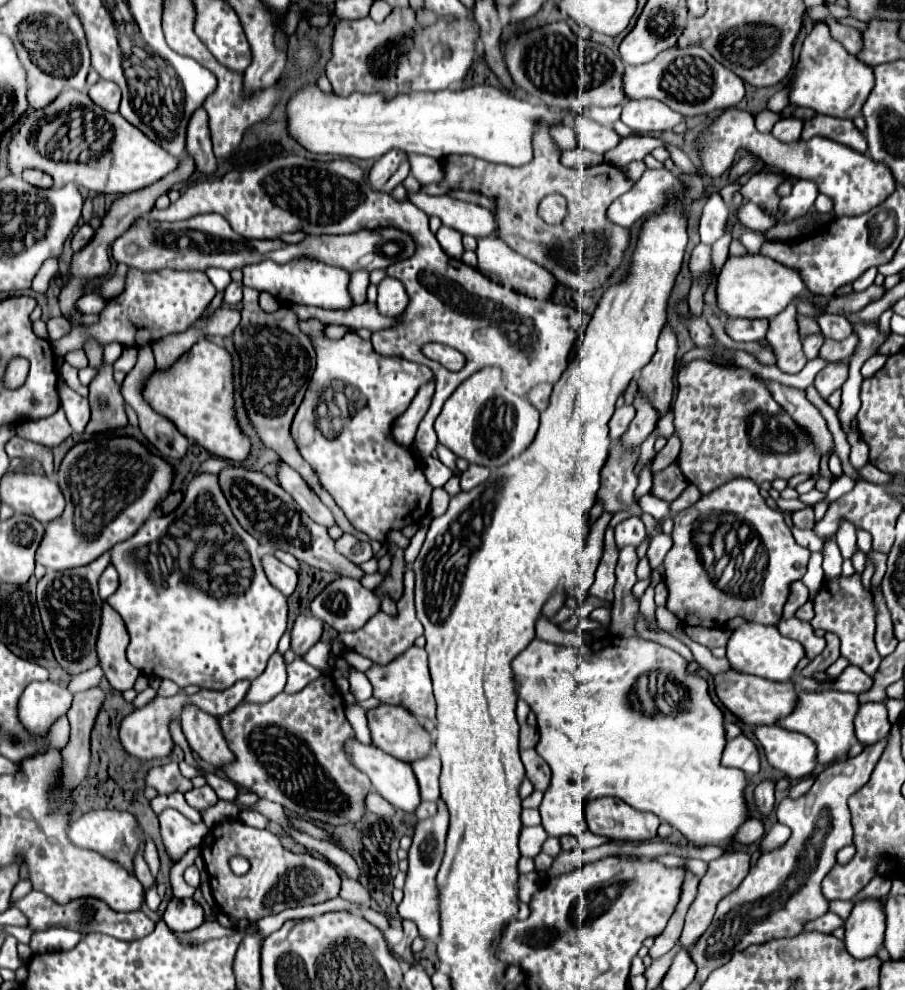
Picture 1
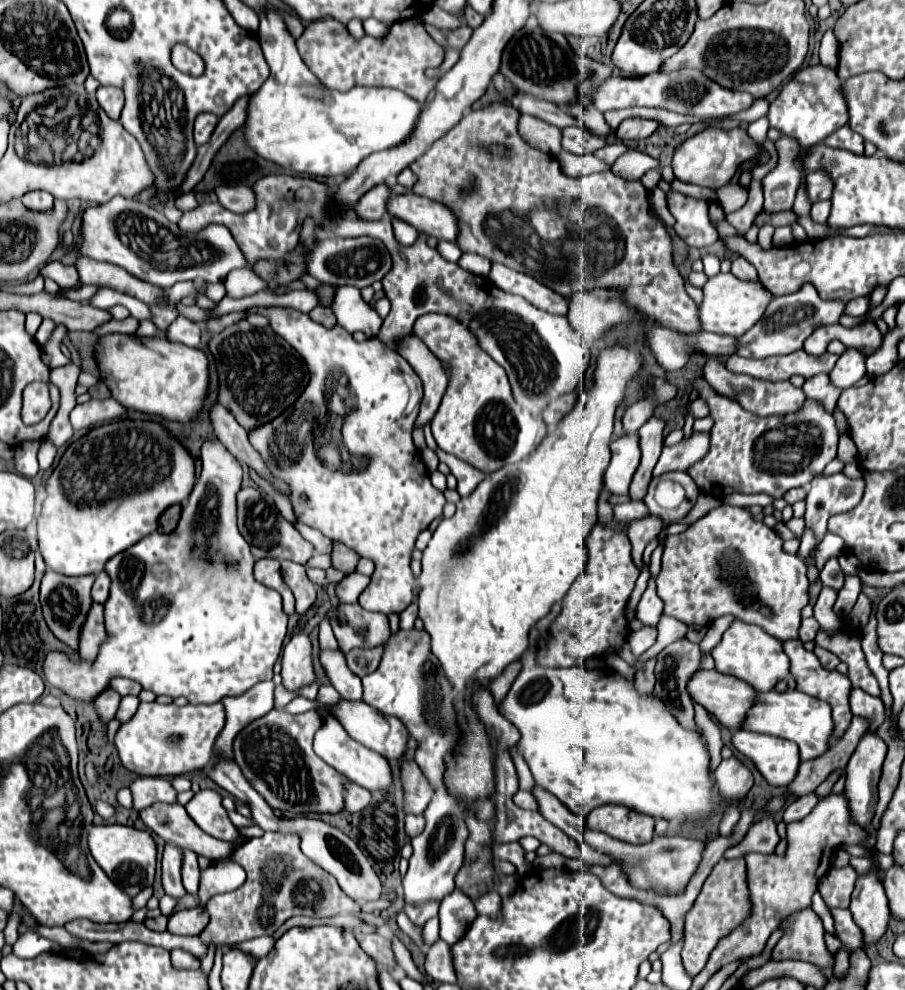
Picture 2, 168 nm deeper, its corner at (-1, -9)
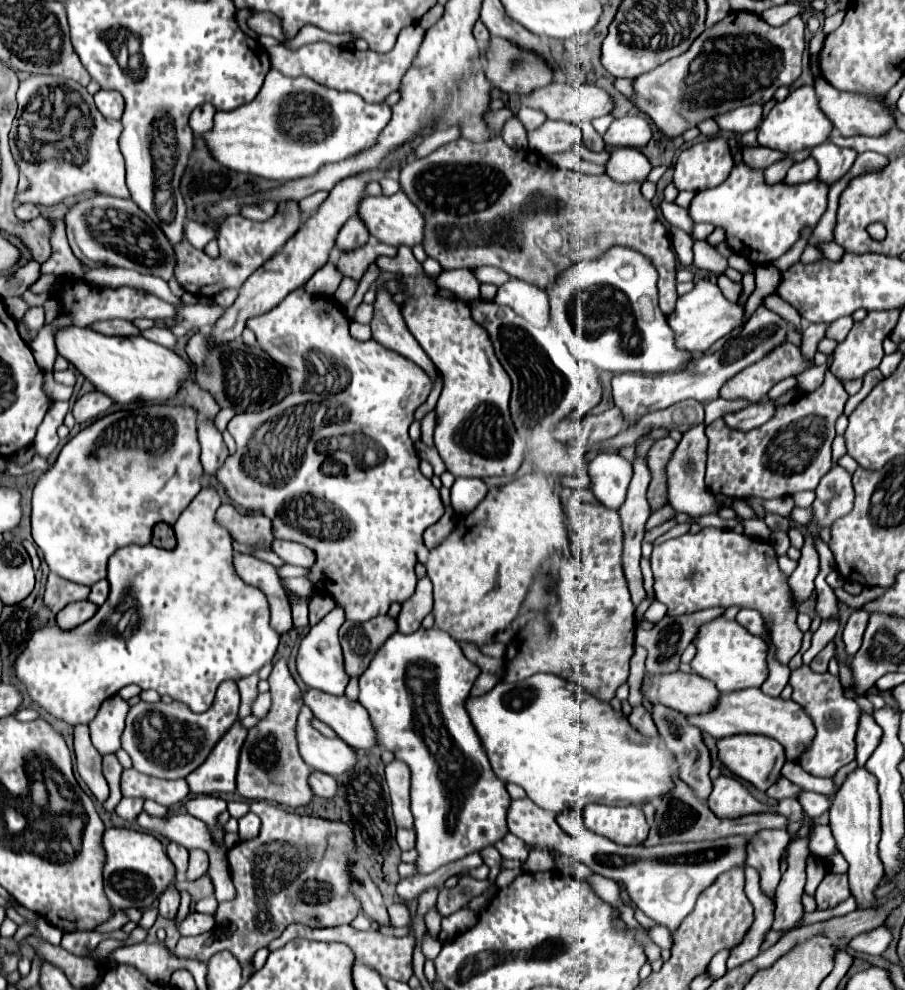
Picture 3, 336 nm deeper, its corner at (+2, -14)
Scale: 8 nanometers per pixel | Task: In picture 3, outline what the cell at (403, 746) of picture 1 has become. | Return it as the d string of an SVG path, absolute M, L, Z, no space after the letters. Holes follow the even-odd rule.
M319 690L305 692L305 704L321 722L331 726L335 734L351 748L369 750L377 746L377 734L367 710L345 696L333 696Z

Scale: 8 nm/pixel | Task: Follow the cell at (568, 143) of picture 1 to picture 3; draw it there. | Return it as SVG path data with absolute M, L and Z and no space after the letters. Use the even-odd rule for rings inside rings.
M523 106L517 112L517 118L519 118L519 122L523 126L529 126L529 128L533 128L533 126L537 128L537 126L541 126L547 120L547 116L541 110L533 110L533 108L527 108L527 106Z

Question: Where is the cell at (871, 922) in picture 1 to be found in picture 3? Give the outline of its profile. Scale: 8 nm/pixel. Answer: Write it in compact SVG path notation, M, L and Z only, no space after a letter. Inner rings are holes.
M867 768L853 770L843 786L833 796L833 806L829 810L831 814L831 832L837 842L837 850L843 854L843 858L849 862L849 888L851 896L857 902L857 910L873 908L875 906L875 890L879 888L879 882L883 878L883 862L879 860L877 844L881 836L881 802L877 794L877 782L875 776Z

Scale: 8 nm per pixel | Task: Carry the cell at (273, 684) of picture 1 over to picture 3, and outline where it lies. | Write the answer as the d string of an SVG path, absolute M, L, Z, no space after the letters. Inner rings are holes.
M237 722L223 734L217 746L211 750L209 758L193 770L185 780L195 794L215 794L215 792L233 792L235 790L235 774L241 744L247 736L247 728Z

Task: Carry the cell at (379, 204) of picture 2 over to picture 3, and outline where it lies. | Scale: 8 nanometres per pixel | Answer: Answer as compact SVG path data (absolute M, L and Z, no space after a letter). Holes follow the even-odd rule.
M353 216L339 230L335 244L337 244L339 250L353 250L353 248L367 244L367 240L369 240L369 230L367 230L365 222L361 222L359 216Z

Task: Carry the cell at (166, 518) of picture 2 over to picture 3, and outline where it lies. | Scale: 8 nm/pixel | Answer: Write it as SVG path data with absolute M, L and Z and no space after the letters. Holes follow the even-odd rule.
M159 522L155 528L153 528L153 540L151 540L155 546L159 548L167 548L171 550L175 546L175 532L173 532L173 526L165 524L165 522Z

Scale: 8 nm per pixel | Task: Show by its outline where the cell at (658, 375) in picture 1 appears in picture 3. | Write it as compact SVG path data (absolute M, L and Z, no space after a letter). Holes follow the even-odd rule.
M635 456L633 462L633 480L629 484L629 492L627 492L627 500L623 502L623 506L619 508L619 516L621 516L621 524L623 524L623 532L625 532L625 548L623 548L623 572L625 578L629 582L629 592L631 592L631 600L635 606L639 606L645 600L645 588L643 588L643 576L641 576L641 542L643 542L643 534L645 534L645 522L651 516L651 506L647 502L647 486L651 482L651 472L649 466L645 462L645 456Z

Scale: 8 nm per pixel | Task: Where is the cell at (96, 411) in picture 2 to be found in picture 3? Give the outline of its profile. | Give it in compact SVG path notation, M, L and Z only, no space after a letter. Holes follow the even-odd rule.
M97 390L81 396L73 404L73 416L75 416L77 424L97 420L97 418L105 416L109 410L111 410L111 398L101 394L101 392L97 392Z

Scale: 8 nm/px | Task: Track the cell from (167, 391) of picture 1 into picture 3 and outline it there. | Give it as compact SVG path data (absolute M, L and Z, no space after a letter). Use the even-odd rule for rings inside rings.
M69 326L55 334L57 352L67 358L75 368L103 394L113 398L117 404L131 402L153 402L163 404L175 398L181 390L181 384L189 378L191 366L173 350L145 340L141 336L103 336L99 332L91 332L89 328Z

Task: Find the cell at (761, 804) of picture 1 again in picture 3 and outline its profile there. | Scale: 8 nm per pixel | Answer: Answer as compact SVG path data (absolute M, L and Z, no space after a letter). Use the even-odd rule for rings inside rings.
M761 830L747 838L747 858L745 866L753 866L761 874L763 890L773 896L781 880L779 860L789 844L789 834L785 830Z

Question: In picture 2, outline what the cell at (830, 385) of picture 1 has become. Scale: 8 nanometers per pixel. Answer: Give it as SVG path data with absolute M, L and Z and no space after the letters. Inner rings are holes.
M848 347L836 361L834 369L830 371L830 379L836 387L852 387L866 375L866 355L854 347Z

